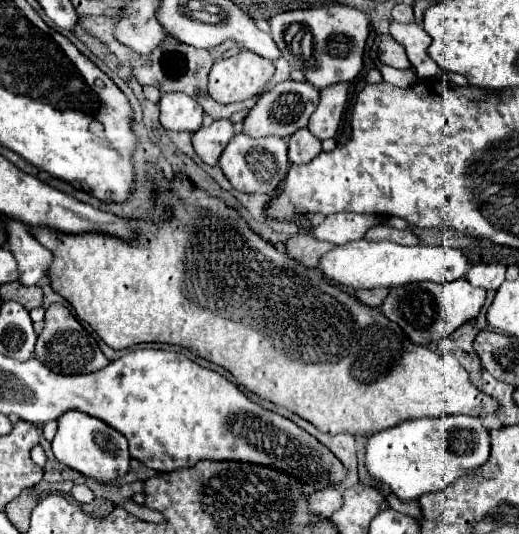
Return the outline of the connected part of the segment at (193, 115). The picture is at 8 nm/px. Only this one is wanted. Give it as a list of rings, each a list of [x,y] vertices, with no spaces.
[[[163,93],[161,101],[161,125],[167,131],[195,133],[201,129],[203,107],[185,93]]]

